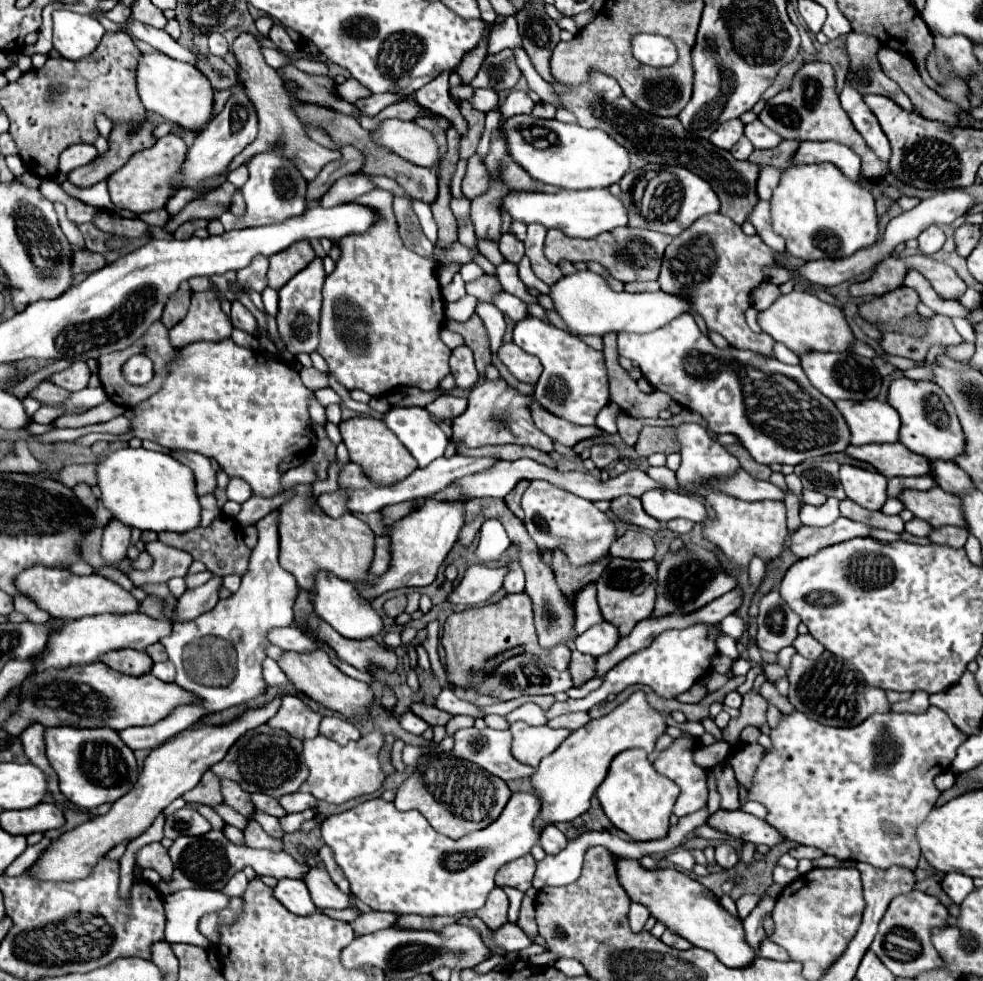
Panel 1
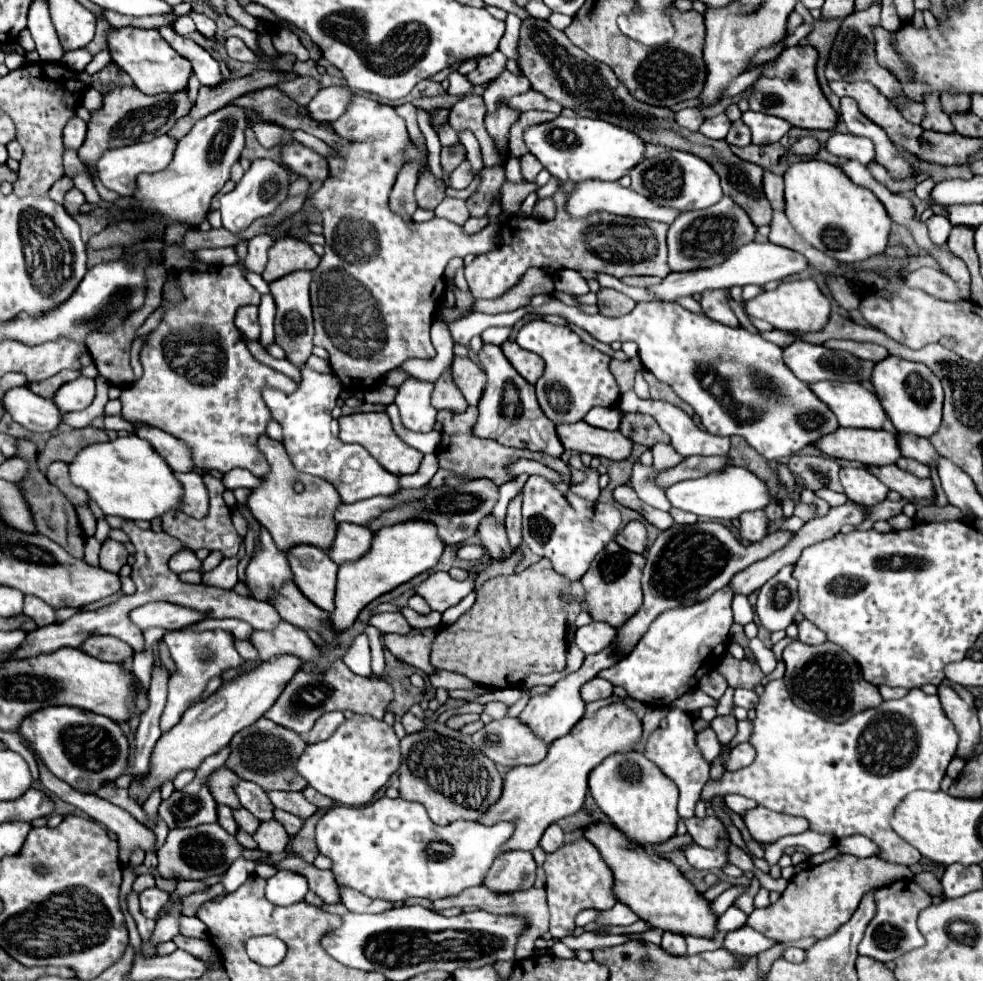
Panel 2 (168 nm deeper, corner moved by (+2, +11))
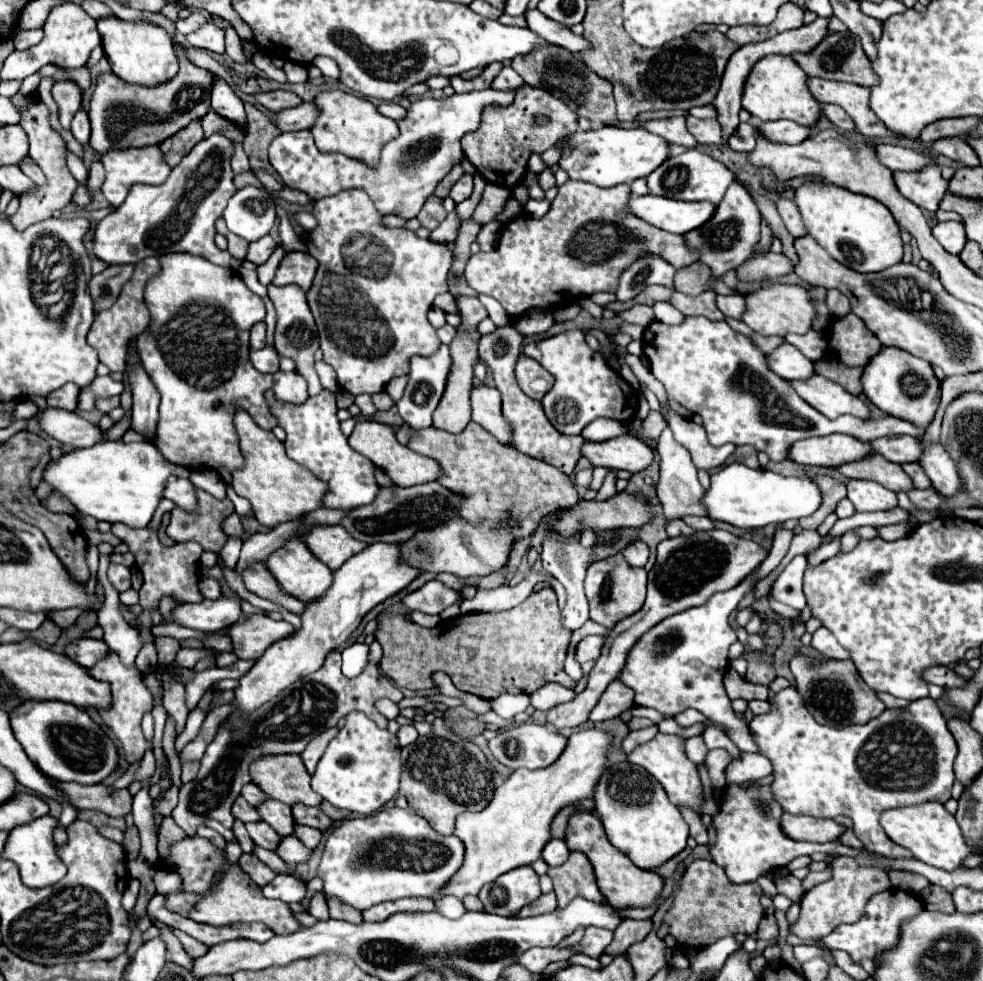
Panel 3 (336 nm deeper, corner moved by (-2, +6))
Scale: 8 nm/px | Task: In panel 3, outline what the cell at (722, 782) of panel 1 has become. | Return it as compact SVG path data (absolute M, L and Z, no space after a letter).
M785 875L785 877L777 879L777 881L775 881L775 887L777 887L777 891L779 891L781 895L789 897L789 899L795 901L795 903L799 903L799 899L801 899L801 895L803 895L801 881L799 881L797 877L793 877L793 875Z

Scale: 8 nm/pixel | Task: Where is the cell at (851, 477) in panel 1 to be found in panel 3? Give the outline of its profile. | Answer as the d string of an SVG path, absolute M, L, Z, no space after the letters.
M847 481L847 497L855 511L887 511L897 507L897 495L875 481Z

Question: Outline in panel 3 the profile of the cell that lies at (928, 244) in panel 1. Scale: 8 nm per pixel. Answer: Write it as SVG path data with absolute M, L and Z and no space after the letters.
M945 221L945 223L937 223L933 227L933 237L943 245L945 251L959 255L967 237L965 237L965 229L959 221Z

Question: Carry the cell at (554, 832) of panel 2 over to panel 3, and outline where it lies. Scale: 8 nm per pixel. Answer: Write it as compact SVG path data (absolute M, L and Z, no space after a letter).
M551 839L545 849L543 849L543 859L547 861L549 867L557 867L557 865L563 865L567 861L571 851L567 851L567 843L563 839Z

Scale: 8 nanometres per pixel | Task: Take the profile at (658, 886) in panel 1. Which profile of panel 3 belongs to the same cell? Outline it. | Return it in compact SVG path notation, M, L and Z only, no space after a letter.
M591 813L573 815L569 819L569 827L567 827L567 833L565 833L565 843L567 843L569 849L583 851L587 857L591 857L595 877L597 877L597 885L599 885L601 893L607 897L607 901L611 901L611 905L615 905L615 909L653 907L655 901L659 899L659 895L663 893L665 879L655 871L639 869L637 865L631 863L631 859L625 857L625 853L615 849L609 843L607 833L603 831L603 823L595 815L591 815Z

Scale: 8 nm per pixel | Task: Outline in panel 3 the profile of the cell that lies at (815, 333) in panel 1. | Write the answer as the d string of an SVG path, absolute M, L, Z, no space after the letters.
M771 285L757 289L745 297L747 309L743 313L743 321L759 335L785 335L785 333L799 333L805 335L811 331L811 323L817 315L809 291L799 285Z

